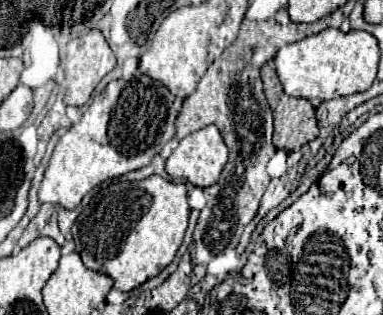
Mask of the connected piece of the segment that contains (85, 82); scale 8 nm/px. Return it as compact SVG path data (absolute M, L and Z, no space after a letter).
M93 29L87 35L81 35L77 39L71 39L67 43L67 53L65 53L65 61L63 61L63 69L65 69L65 81L67 81L67 91L65 91L65 103L73 105L73 107L81 107L89 101L93 89L97 87L97 83L115 67L115 55L111 51L111 47L107 45L105 37L101 31Z

